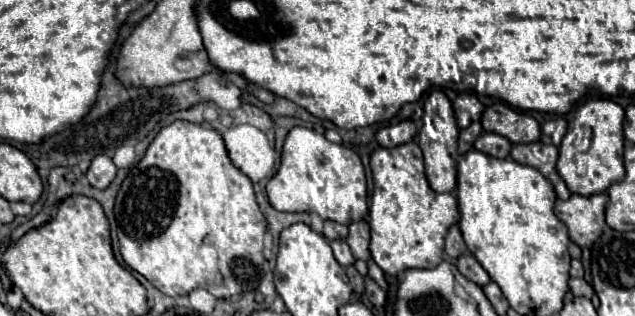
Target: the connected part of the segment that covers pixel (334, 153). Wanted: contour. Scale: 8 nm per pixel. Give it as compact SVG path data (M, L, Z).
M294 127L288 133L280 169L268 181L266 193L270 205L278 211L318 213L322 219L346 225L362 219L368 211L366 175L360 157L352 149L330 143L324 135L306 127Z

